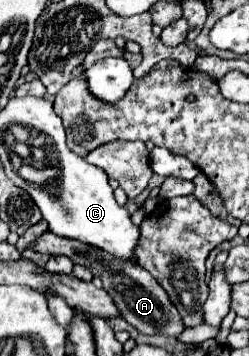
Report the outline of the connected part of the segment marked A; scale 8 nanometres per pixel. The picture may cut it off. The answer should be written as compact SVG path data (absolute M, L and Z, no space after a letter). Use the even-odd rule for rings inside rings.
M51 231L43 233L31 245L27 245L27 249L37 251L41 255L67 255L73 263L79 263L79 265L91 269L91 273L103 281L103 287L115 299L115 305L119 307L121 317L129 325L133 325L137 331L141 331L145 335L163 333L163 335L177 337L185 329L183 321L179 319L179 311L167 299L167 293L163 291L163 287L153 279L151 273L147 273L137 263L115 263L115 259L111 259L111 255L105 255L105 251L93 251L93 247L75 243L75 239L63 239Z

